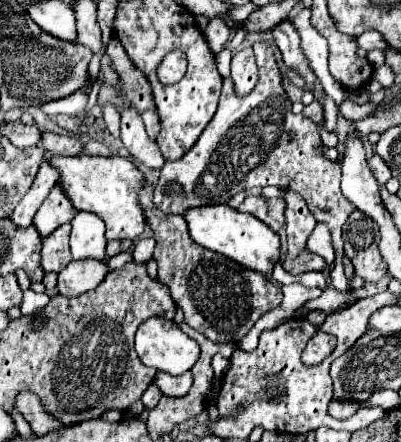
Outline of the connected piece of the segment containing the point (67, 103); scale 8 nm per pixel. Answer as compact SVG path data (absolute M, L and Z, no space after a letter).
M77 91L77 93L69 95L69 97L63 97L63 99L45 103L41 109L43 109L49 117L53 117L53 115L59 115L59 113L75 115L75 113L81 111L85 105L87 105L87 91Z

